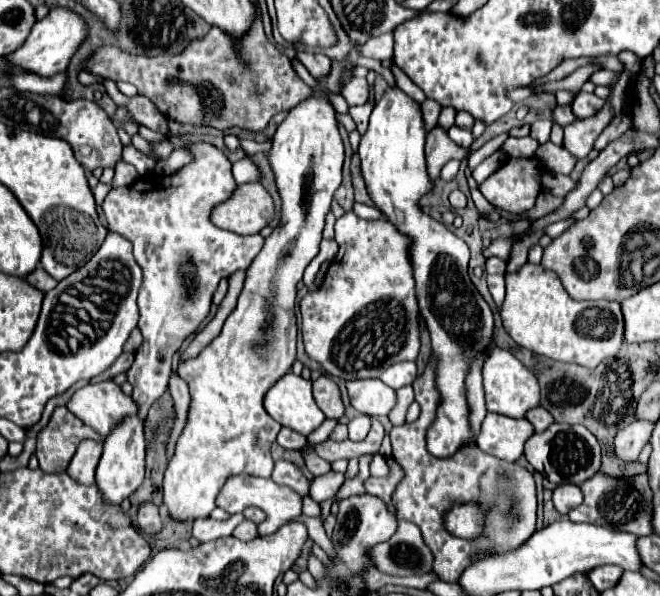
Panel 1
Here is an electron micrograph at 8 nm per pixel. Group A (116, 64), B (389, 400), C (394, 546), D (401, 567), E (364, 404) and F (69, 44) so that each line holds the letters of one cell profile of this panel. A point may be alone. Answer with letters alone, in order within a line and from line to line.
A
B E
C D
F

